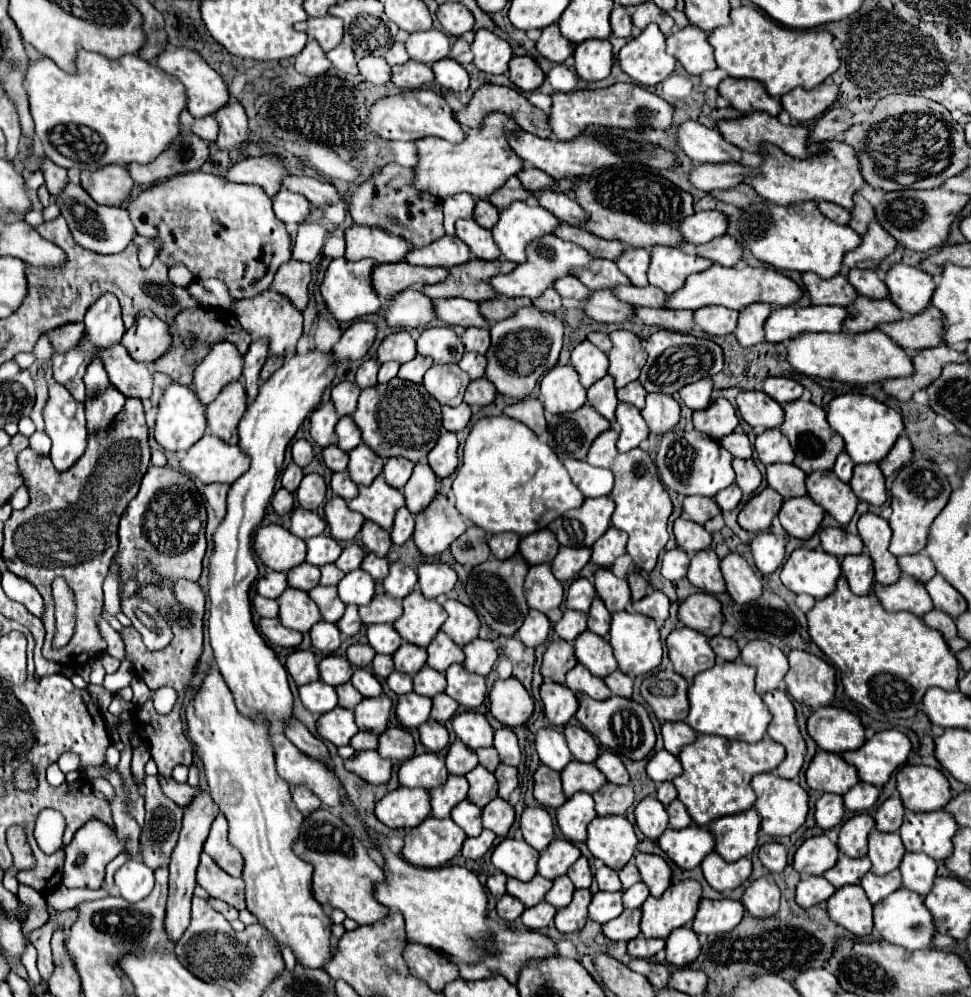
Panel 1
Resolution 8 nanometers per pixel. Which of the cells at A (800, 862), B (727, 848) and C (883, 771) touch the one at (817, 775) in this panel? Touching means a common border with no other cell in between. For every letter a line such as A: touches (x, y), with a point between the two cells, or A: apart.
A: apart
B: apart
C: touches (851, 765)

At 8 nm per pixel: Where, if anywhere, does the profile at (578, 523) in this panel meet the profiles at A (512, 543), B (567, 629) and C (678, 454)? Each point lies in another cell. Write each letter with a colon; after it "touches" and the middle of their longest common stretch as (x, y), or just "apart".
A: apart
B: apart
C: apart

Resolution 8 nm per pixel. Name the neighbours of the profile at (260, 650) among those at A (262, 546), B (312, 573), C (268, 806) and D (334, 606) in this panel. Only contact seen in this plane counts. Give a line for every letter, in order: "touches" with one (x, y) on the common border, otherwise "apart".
A: touches (252, 542)
B: apart
C: touches (234, 700)
D: apart

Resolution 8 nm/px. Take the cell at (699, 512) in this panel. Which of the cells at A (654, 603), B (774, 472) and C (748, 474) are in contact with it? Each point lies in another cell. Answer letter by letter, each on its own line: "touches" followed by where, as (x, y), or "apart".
A: apart
B: apart
C: apart

